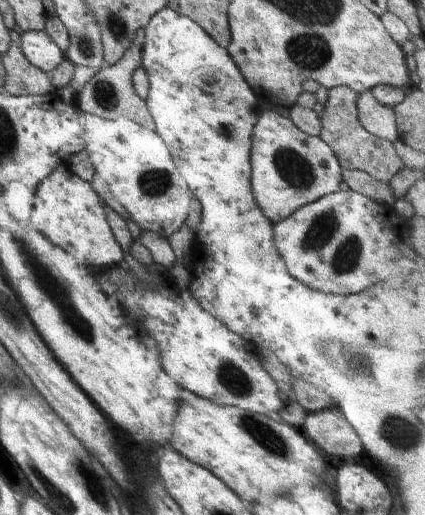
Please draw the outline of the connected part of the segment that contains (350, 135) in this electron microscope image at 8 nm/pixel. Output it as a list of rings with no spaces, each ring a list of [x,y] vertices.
[[[335,86],[328,89],[328,99],[321,115],[320,138],[333,150],[343,170],[365,171],[373,179],[388,183],[404,167],[395,145],[369,133],[359,123],[356,101],[359,94],[347,86]]]

